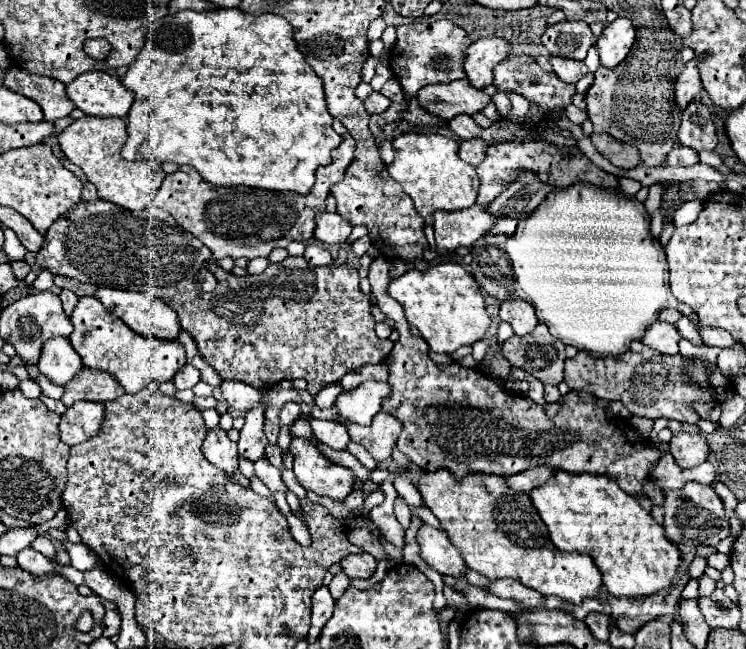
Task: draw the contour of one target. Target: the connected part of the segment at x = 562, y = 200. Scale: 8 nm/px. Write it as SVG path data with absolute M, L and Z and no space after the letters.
M579 182L579 184L573 184L569 188L553 188L547 198L543 200L543 204L539 204L539 208L535 208L535 212L531 216L527 216L525 220L519 222L517 230L513 236L503 236L503 234L487 234L483 236L483 240L477 240L473 246L471 246L471 256L473 256L473 262L471 262L471 272L475 276L475 280L479 282L479 286L495 296L499 302L507 300L507 298L523 298L525 302L529 302L533 308L535 308L535 314L539 318L539 322L547 324L549 332L563 340L563 344L571 344L587 354L595 354L595 356L621 356L623 352L627 352L629 344L633 340L641 340L643 338L643 332L659 318L659 312L665 310L665 308L674 308L679 310L683 315L687 316L692 322L697 321L697 315L689 306L681 302L677 302L673 296L671 296L671 290L669 290L669 284L667 284L667 258L665 258L665 250L663 250L663 244L651 236L651 230L649 230L649 216L645 214L643 206L631 198L631 196L625 196L621 190L615 190L615 188L599 188L599 186L591 186L591 184L585 184L585 182Z

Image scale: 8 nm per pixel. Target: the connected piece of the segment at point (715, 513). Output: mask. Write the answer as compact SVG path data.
M687 482L681 490L665 490L663 492L663 528L671 542L683 544L683 546L717 546L723 538L729 536L729 522L725 520L723 502L715 494L715 490L709 484L701 482Z

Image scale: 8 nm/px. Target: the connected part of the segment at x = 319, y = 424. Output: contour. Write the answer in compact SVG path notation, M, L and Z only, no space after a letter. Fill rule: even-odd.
M311 420L311 428L313 428L313 434L317 436L317 440L325 442L333 450L347 450L347 446L351 444L351 436L349 436L347 428L339 422Z

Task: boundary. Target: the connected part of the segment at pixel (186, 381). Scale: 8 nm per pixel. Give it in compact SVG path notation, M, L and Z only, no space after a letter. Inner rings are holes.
M187 364L187 366L183 366L183 368L181 368L181 370L175 374L175 378L173 378L173 382L175 382L177 390L193 388L193 386L195 386L199 380L201 380L199 370L197 370L197 368L191 368L189 364Z

